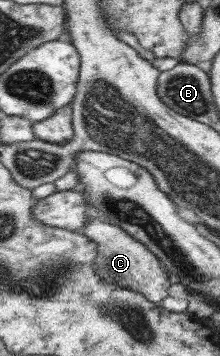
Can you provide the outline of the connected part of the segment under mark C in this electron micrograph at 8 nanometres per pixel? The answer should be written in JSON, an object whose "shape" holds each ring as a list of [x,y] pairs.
{"shape":[[[87,217],[80,232],[97,244],[97,255],[93,261],[93,270],[101,282],[123,286],[141,294],[146,300],[158,305],[170,287],[170,281],[156,255],[153,255],[139,240],[133,239],[127,232],[113,224],[106,224],[95,217]]]}

